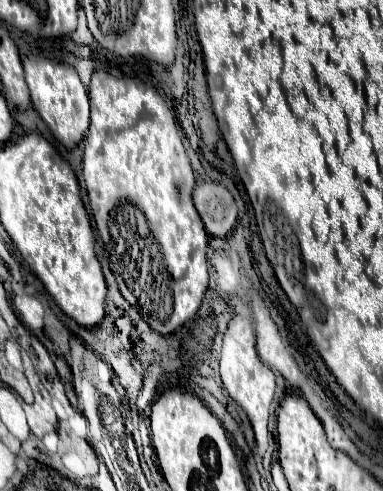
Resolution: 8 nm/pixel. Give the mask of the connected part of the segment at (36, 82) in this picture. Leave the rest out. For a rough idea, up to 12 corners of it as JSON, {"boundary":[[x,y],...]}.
{"boundary":[[44,56],[24,60],[32,104],[72,150],[90,126],[76,70]]}

